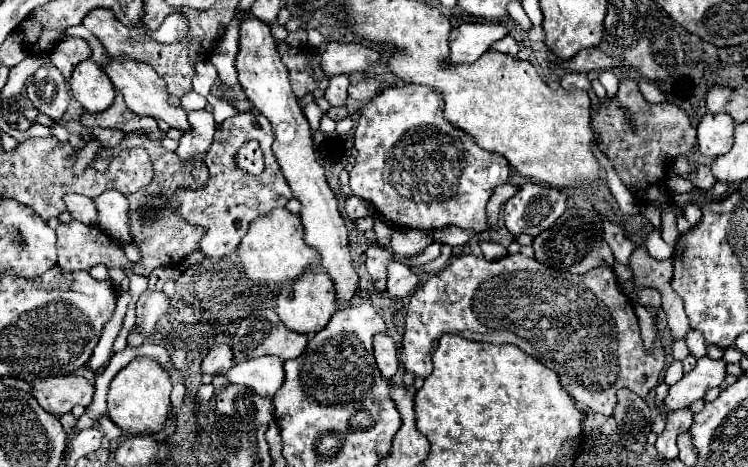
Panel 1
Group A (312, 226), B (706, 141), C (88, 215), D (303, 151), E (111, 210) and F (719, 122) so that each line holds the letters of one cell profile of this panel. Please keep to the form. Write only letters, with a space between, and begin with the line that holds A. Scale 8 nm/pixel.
A D
B F
C
E

